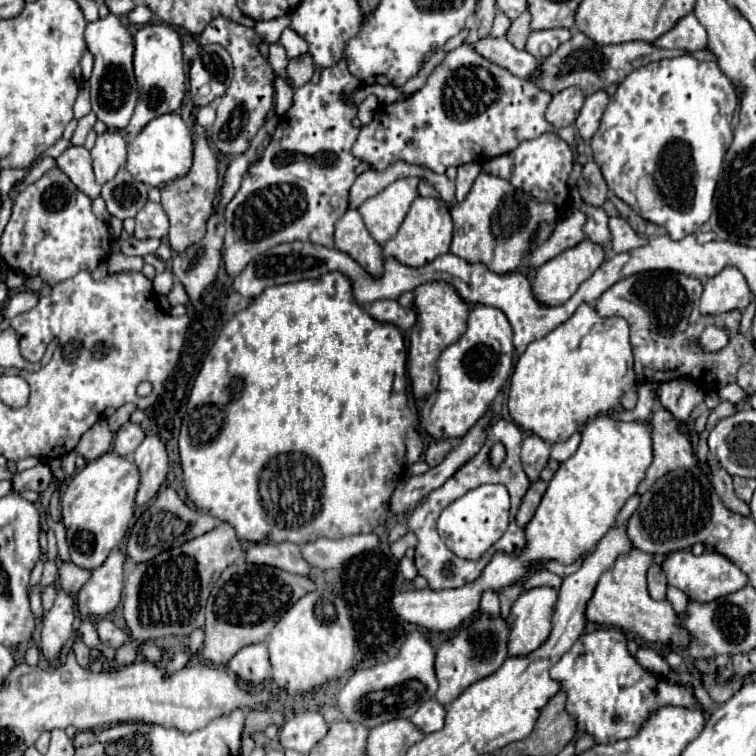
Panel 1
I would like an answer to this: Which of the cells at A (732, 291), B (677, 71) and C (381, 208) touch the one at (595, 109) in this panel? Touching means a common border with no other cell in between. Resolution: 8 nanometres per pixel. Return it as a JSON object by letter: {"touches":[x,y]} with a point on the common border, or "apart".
{"A":"apart","B":{"touches":[600,120]},"C":"apart"}

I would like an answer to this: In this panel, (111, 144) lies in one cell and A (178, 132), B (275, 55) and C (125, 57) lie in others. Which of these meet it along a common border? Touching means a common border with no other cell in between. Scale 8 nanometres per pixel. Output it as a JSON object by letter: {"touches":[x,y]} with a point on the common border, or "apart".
{"A":{"touches":[125,152]},"B":"apart","C":{"touches":[116,129]}}

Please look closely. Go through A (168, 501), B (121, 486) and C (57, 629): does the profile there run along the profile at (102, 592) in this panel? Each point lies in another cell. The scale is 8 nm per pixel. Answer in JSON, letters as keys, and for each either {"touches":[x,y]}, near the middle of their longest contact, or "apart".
{"A":{"touches":[126,554]},"B":{"touches":[106,558]},"C":{"touches":[76,604]}}

